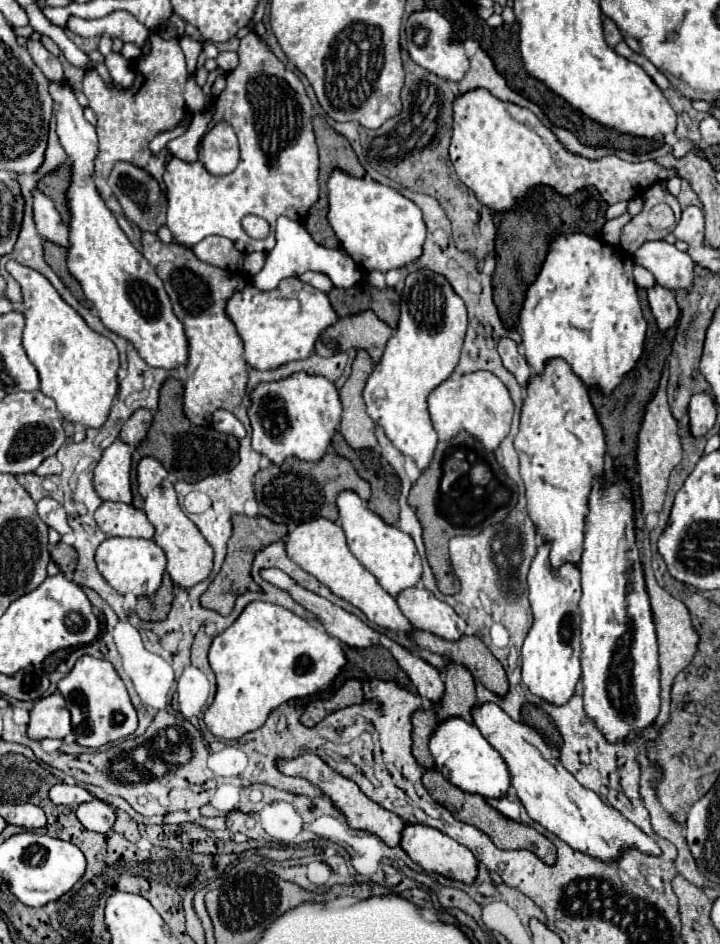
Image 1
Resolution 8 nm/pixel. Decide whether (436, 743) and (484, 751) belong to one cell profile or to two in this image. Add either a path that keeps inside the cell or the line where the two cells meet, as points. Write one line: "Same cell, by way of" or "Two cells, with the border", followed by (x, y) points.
Same cell, by way of (484, 750)

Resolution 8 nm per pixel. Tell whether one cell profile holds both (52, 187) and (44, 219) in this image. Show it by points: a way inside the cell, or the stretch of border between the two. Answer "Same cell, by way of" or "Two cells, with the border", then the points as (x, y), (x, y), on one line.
Two cells, with the border (36, 188), (53, 200), (57, 211), (61, 214), (62, 220), (68, 224)

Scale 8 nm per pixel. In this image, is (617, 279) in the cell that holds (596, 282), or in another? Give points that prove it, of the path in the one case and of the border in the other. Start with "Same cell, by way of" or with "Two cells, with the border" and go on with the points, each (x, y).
Same cell, by way of (607, 282)

